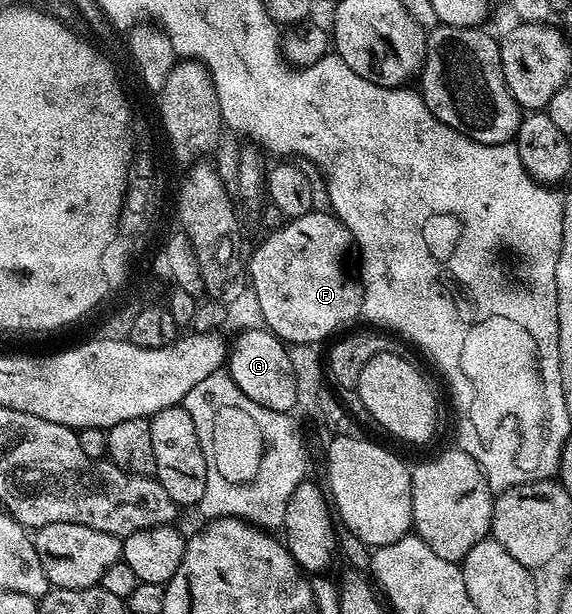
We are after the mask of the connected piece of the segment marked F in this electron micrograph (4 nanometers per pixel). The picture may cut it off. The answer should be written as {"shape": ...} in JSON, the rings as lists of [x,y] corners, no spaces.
{"shape":[[[315,208],[310,214],[286,221],[279,230],[270,231],[266,236],[249,254],[245,266],[249,286],[259,298],[266,329],[287,344],[319,344],[322,338],[330,339],[339,332],[334,330],[341,329],[346,322],[360,317],[363,288],[356,279],[355,282],[351,279],[343,263],[347,249],[352,249],[353,239],[341,219]]]}

